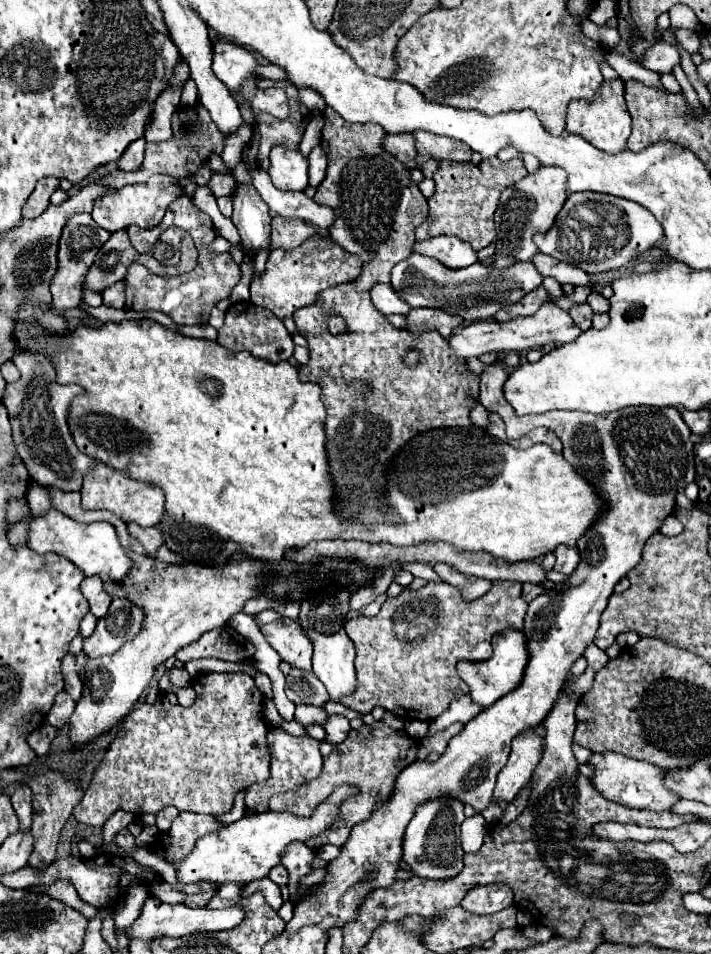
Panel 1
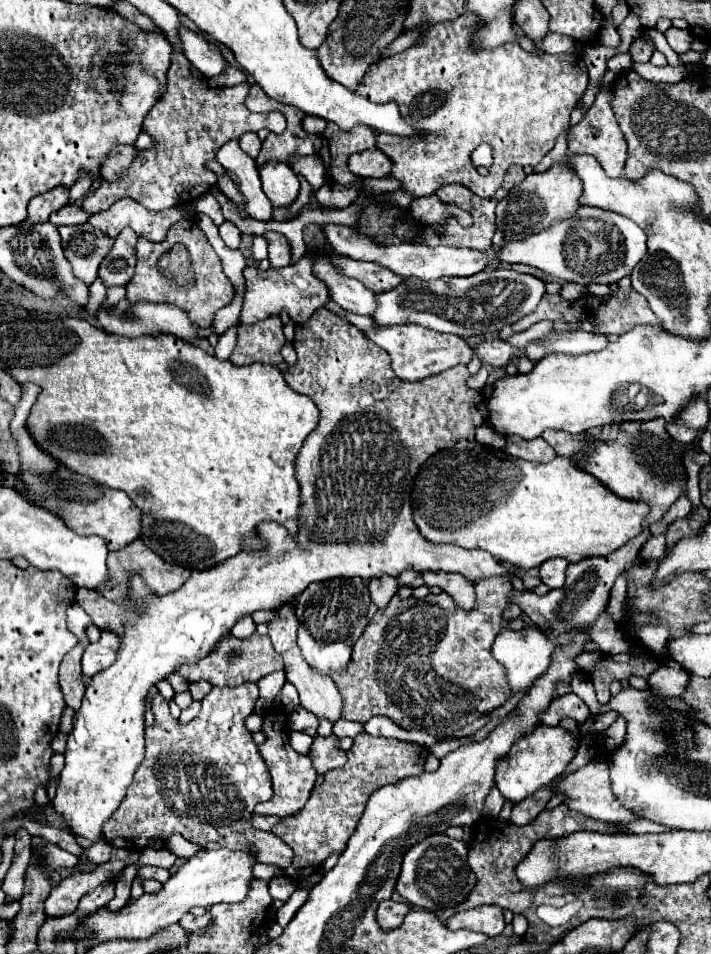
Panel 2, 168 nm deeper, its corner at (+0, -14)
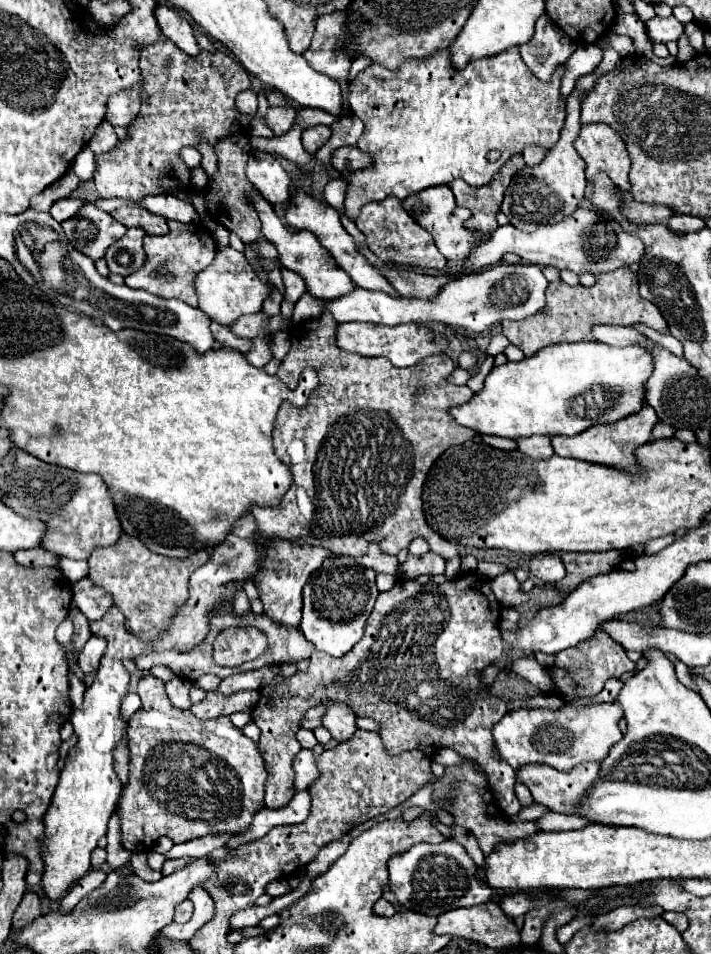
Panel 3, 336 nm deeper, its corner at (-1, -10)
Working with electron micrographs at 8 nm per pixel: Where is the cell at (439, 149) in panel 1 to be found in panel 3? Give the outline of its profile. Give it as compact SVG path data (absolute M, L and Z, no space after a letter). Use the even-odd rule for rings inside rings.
M510 48L494 58L470 62L466 70L452 68L448 50L436 52L422 62L408 60L402 64L398 74L384 66L370 64L350 84L348 102L350 110L364 122L364 132L356 146L372 156L372 164L358 172L340 176L348 184L344 214L356 222L360 208L368 202L384 200L386 196L404 200L414 192L438 184L450 184L456 178L462 178L470 186L484 186L502 168L502 164L514 154L520 154L524 146L538 144L550 150L560 138L566 116L564 102L560 100L562 74L564 66L556 70L552 82L540 82L522 62L518 48Z

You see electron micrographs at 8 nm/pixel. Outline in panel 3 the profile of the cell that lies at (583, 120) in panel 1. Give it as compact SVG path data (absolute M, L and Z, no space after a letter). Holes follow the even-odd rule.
M584 124L574 142L578 154L586 162L586 180L606 172L618 194L630 192L630 156L622 138L608 124Z

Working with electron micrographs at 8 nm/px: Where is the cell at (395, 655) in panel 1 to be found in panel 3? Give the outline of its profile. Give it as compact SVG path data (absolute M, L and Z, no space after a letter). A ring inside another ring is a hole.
M472 574L458 576L444 584L418 584L412 580L398 580L392 590L380 592L376 606L366 622L364 638L344 658L334 658L322 652L314 652L310 668L296 672L278 684L266 684L260 688L258 706L252 710L252 718L260 728L258 748L264 758L268 780L264 786L264 802L268 808L282 808L294 796L294 770L292 760L300 752L296 730L302 726L302 714L310 706L318 706L328 700L340 700L352 706L356 716L368 716L380 724L380 738L390 756L398 756L404 750L428 750L428 748L452 748L458 754L476 760L490 780L490 788L502 812L514 816L522 810L514 796L514 768L506 766L494 754L492 726L506 714L506 702L490 696L488 688L480 682L480 670L502 658L502 636L500 636L500 602L494 598L490 580L476 578Z

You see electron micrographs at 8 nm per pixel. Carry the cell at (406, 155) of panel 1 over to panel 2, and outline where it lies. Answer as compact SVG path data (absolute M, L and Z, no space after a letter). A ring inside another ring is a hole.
M367 150L349 156L349 170L363 178L385 178L393 170L393 160L381 150Z

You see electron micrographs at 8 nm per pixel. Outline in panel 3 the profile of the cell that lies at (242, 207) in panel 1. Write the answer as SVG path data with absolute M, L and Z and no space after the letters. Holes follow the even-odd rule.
M202 142L202 146L196 146L198 152L202 154L202 168L208 172L208 176L214 176L218 172L218 158L212 146L206 146L206 142Z

